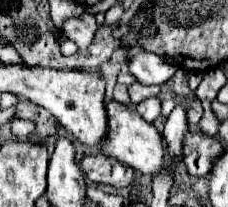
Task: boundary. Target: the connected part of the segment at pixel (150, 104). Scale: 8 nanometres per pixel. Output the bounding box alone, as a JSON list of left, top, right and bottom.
[135,98,161,122]

